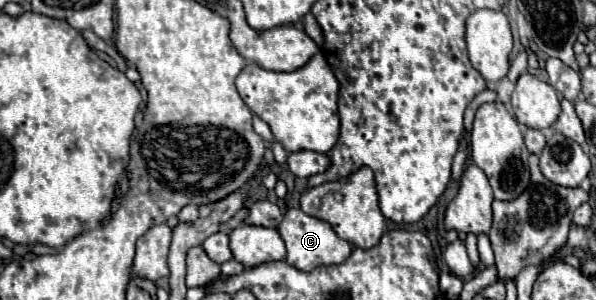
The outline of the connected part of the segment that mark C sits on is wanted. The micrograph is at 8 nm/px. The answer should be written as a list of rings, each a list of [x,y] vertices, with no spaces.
[[[289,209],[285,213],[281,225],[277,227],[277,231],[281,233],[285,247],[287,247],[287,259],[285,261],[289,265],[297,267],[299,271],[313,271],[315,267],[321,267],[321,265],[339,265],[353,251],[353,245],[349,245],[345,239],[339,239],[329,223],[319,221],[315,217],[309,217],[301,209]]]

